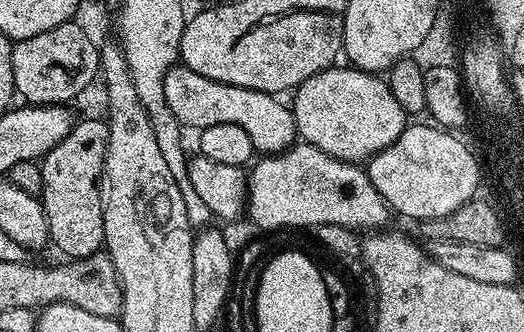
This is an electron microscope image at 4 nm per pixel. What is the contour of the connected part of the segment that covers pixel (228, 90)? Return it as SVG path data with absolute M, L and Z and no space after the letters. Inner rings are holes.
M174 65L165 73L164 91L169 110L183 129L202 129L222 123L238 125L249 133L249 141L253 141L256 152L263 155L277 155L288 147L294 147L297 142L294 110L288 104L286 107L282 98L264 91L218 83L182 65Z

